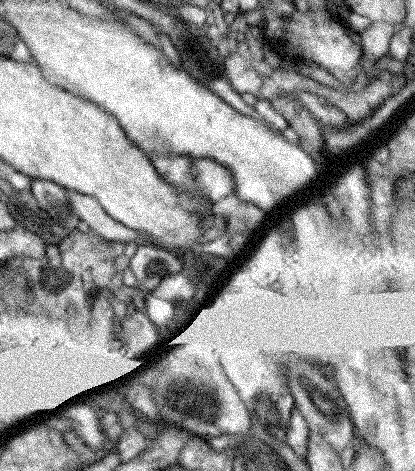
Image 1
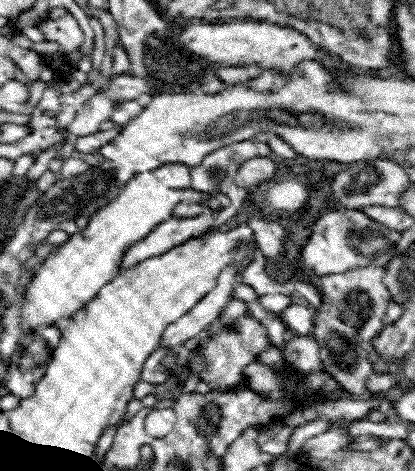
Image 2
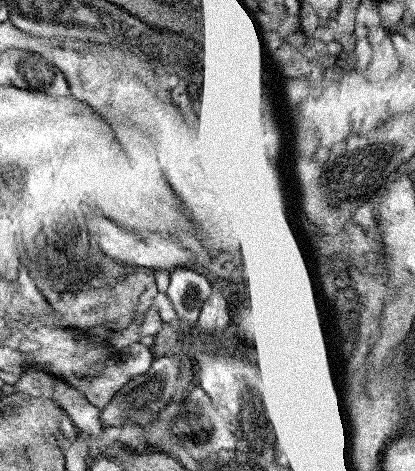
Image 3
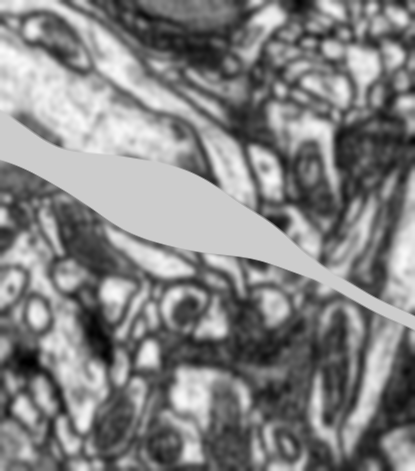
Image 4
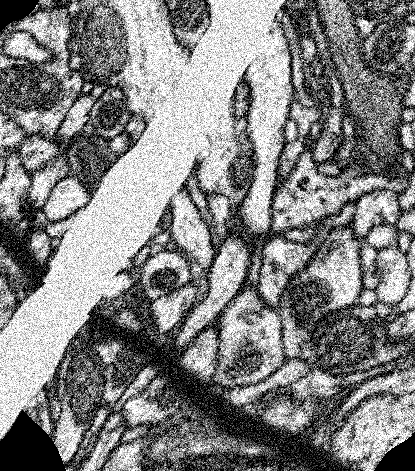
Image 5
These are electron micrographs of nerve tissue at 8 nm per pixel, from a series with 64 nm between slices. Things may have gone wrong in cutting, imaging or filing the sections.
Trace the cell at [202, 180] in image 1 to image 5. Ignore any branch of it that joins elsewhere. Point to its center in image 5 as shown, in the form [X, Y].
[282, 256]

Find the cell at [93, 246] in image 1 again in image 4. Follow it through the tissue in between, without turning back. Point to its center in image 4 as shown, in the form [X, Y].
[65, 275]

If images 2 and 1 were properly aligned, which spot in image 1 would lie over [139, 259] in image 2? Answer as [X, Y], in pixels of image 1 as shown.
[151, 158]

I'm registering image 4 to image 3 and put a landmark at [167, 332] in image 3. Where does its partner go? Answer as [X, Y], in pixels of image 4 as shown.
[150, 344]

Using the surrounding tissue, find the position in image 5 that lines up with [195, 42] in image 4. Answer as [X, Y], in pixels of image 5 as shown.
[339, 119]

